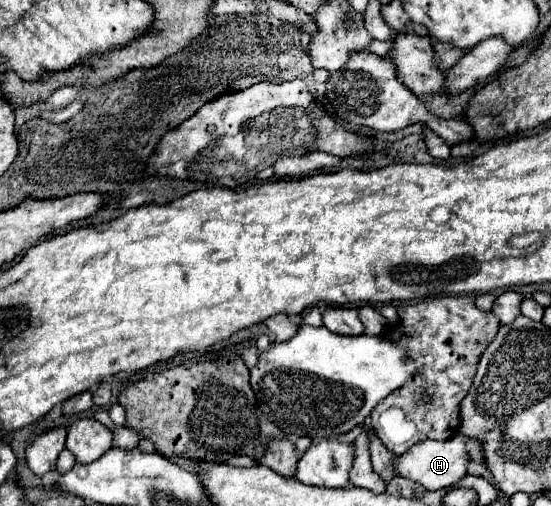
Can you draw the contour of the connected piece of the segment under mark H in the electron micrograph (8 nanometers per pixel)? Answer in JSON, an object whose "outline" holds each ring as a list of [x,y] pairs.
{"outline":[[[453,436],[443,442],[437,442],[437,440],[417,442],[405,454],[393,458],[393,468],[397,476],[409,478],[425,486],[427,490],[443,490],[443,488],[455,486],[467,474],[467,466],[469,466],[469,456],[467,456],[465,442],[461,436]]]}

